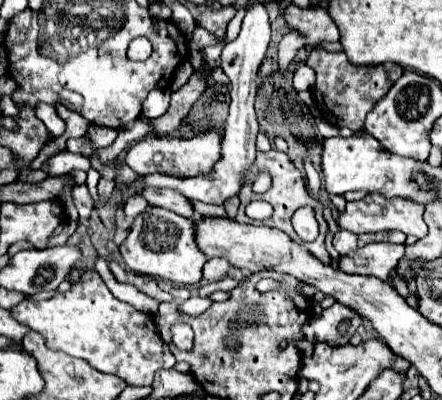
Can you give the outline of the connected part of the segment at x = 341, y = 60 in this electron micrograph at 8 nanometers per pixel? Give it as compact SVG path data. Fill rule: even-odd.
M313 48L307 66L311 66L317 74L317 84L313 88L315 104L323 116L323 120L335 124L335 126L347 126L349 130L357 132L363 128L365 116L371 112L375 102L389 92L389 88L395 84L395 80L403 74L403 68L397 64L375 66L375 68L359 68L353 66L343 52L325 52L321 48Z

